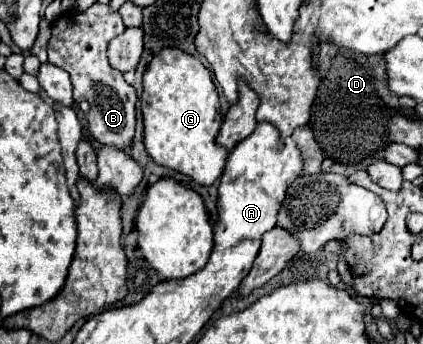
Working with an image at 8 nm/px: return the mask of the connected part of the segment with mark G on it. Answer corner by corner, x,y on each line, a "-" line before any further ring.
163,49
153,57
143,75
141,111
147,153
159,165
189,175
195,183
209,187
221,177
227,159
227,151
215,143
221,127
217,109
219,95
209,69
185,51

